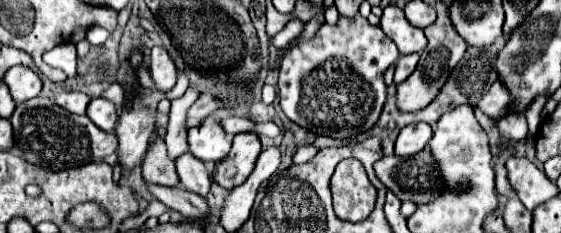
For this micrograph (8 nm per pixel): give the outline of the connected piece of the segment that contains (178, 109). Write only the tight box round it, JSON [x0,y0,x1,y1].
[165,89,199,161]

